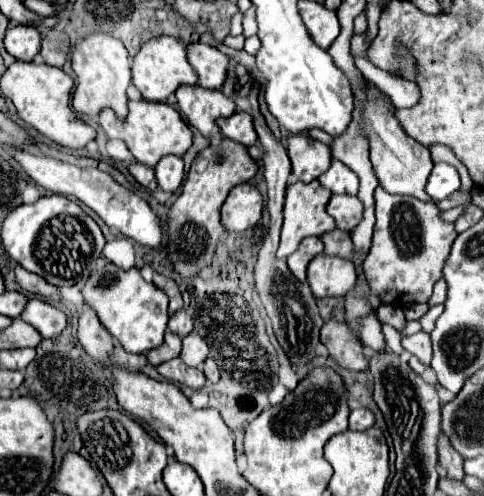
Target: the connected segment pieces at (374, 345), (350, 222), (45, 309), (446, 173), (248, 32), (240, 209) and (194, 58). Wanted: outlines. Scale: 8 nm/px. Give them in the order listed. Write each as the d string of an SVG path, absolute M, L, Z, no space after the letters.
M374 312L362 318L362 330L360 330L360 340L374 352L388 352L384 334L382 334L382 324L374 318Z
M350 194L332 196L328 202L328 214L334 218L340 230L352 230L362 218L362 202L358 196Z
M38 298L28 300L28 304L26 304L24 312L20 314L20 318L26 320L28 324L32 324L42 334L42 338L58 336L66 328L64 312L50 306L44 300L38 300Z
M434 164L434 170L426 184L428 196L434 202L440 202L448 198L452 192L456 192L458 188L460 188L460 178L458 178L456 168L450 164Z
M252 6L250 10L244 12L244 32L242 34L248 38L248 36L254 36L256 30L258 30L258 26L256 26L256 8Z
M250 182L232 188L230 196L222 206L222 224L230 232L244 232L262 218L264 198L258 188Z
M196 42L196 44L188 44L188 60L192 68L198 72L200 86L212 90L222 88L222 80L226 80L226 68L228 68L226 54L222 54L214 46Z

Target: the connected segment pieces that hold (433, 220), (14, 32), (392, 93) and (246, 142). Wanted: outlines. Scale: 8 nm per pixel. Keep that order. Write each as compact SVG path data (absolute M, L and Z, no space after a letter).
M376 188L376 226L370 254L364 260L364 274L372 292L382 304L406 306L428 302L434 284L442 278L442 268L450 248L458 236L452 222L442 218L442 210L434 202L422 202L412 196L388 194Z
M14 26L4 34L4 48L16 60L30 62L40 52L40 32L34 26Z
M354 56L354 64L366 80L374 82L392 100L392 104L396 108L410 108L418 100L418 86L414 82L410 82L406 78L392 76L360 56Z
M236 112L230 118L220 118L218 126L224 136L228 136L230 140L234 140L242 146L252 146L258 140L254 126L252 126L252 120L246 112Z

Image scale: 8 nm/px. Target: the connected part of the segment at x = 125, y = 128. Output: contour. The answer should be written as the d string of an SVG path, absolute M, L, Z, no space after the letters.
M130 100L128 102L128 116L122 120L118 118L110 108L104 108L100 112L100 126L110 138L120 138L126 142L130 152L140 164L146 164L150 168L156 166L156 162L166 154L182 156L192 146L192 132L184 124L182 116L168 104L162 102L146 102L146 100Z

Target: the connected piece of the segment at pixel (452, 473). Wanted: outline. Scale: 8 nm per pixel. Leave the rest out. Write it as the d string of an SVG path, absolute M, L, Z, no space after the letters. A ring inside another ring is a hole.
M440 434L440 438L438 438L438 460L448 470L450 478L462 480L462 476L464 476L464 470L462 470L464 458L452 448L450 440L446 440L444 434Z

